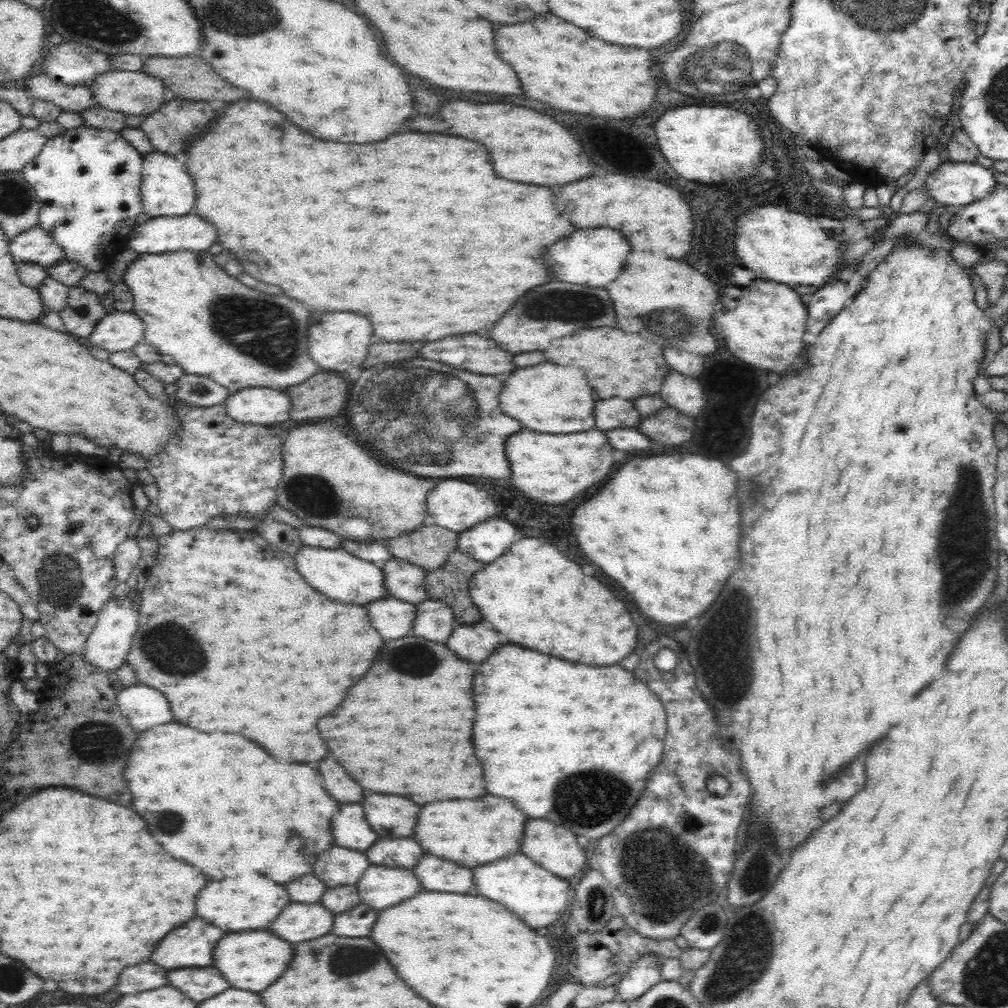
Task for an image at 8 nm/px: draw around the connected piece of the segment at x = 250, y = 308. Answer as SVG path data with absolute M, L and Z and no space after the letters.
M208 250L138 255L134 262L126 268L126 272L122 276L122 281L124 281L124 285L128 286L128 291L130 291L130 296L132 297L132 312L142 321L143 332L141 340L144 343L154 346L162 355L168 354L168 356L172 356L174 363L186 374L197 374L198 376L208 377L228 389L231 393L234 393L242 389L258 387L284 391L285 388L296 386L317 373L316 370L318 370L319 366L310 359L308 349L306 349L306 334L308 334L310 310L306 306L302 306L300 302L294 302L294 300L290 300L286 296L284 298L282 296L280 298L278 296L268 296L268 294L256 292L256 290L242 285L240 281L230 277L222 267L214 263L213 256Z

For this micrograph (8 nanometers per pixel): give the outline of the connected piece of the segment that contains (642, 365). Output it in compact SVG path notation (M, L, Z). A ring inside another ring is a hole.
M584 328L580 330L578 334L574 332L572 336L564 336L564 338L556 338L546 350L544 350L544 356L548 362L554 362L554 364L562 364L562 366L576 366L584 372L584 376L588 378L592 390L596 394L600 394L598 398L612 398L612 396L620 396L620 398L636 398L638 394L640 396L648 396L648 394L654 394L660 390L662 386L662 380L668 372L668 364L662 356L662 350L640 338L638 334L628 334L628 332L622 332L622 330L612 330L612 328Z

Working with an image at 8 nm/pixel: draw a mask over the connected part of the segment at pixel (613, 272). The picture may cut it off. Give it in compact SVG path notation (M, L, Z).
M594 228L594 230L576 230L574 234L560 238L552 246L548 246L548 250L542 254L542 260L546 262L554 280L584 284L590 288L602 288L622 272L622 262L626 262L628 252L630 246L620 232L608 228L598 230Z

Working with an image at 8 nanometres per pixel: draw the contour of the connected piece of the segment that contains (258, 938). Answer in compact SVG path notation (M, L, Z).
M264 930L226 934L224 938L218 940L212 952L214 968L218 968L218 972L230 982L230 986L238 990L248 990L248 992L262 992L278 976L282 976L282 972L290 962L290 954L292 954L292 946L288 942Z

